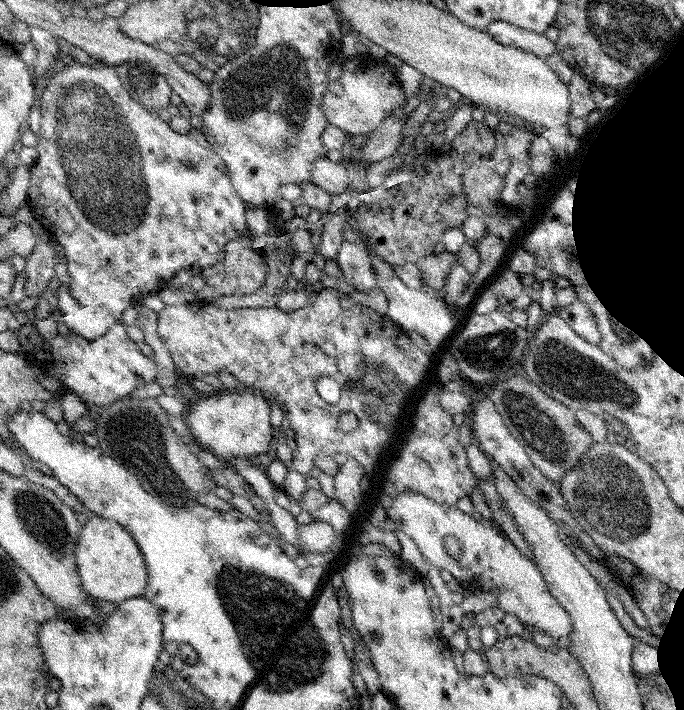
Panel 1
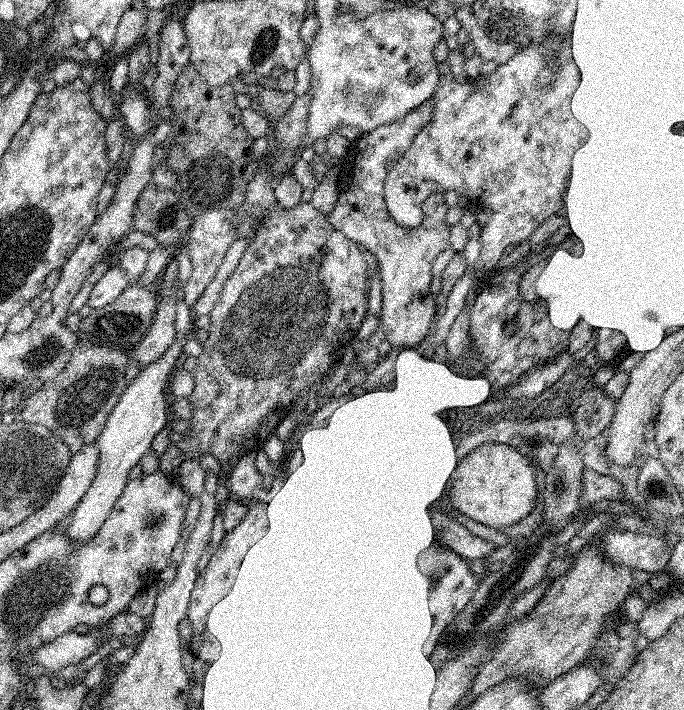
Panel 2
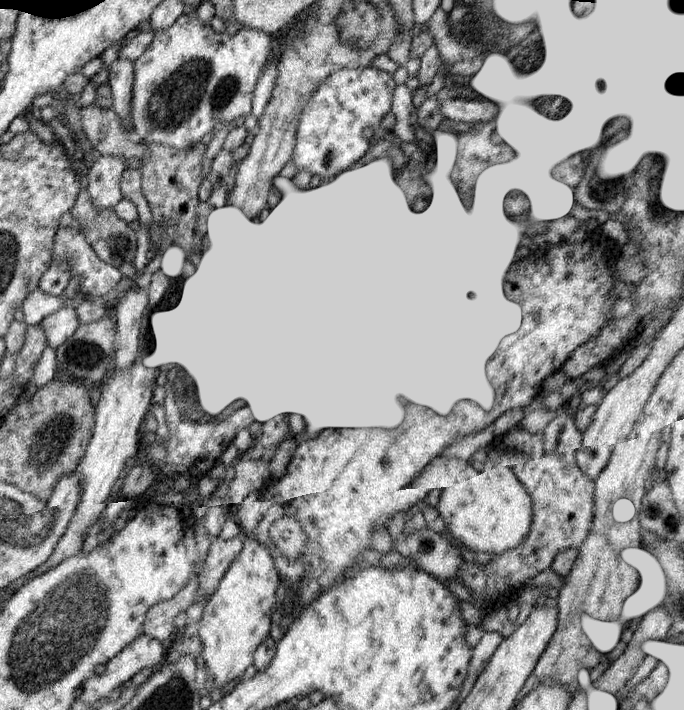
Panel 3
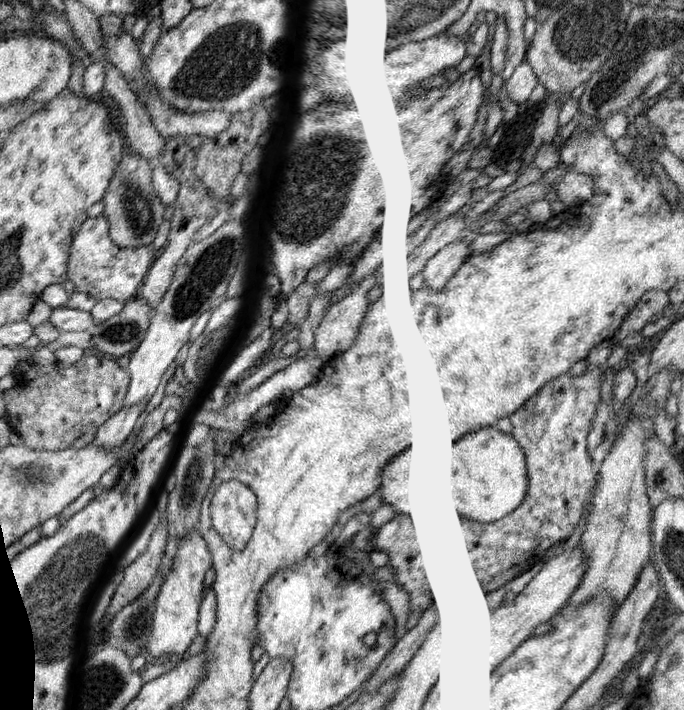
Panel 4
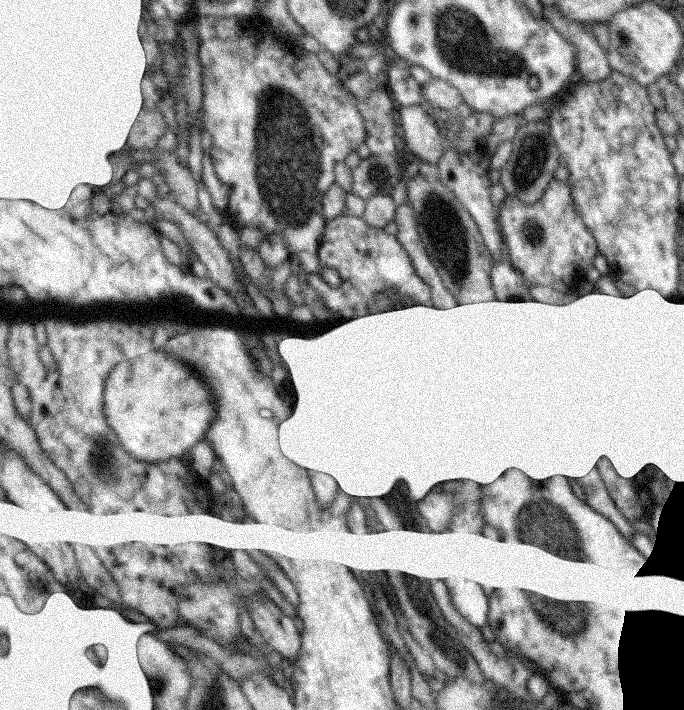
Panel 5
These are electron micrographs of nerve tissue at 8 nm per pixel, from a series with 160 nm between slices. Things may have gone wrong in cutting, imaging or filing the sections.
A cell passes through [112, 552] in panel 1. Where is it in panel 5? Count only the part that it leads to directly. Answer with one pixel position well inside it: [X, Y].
[156, 409]

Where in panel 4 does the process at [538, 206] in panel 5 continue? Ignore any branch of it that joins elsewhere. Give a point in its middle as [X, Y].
[107, 273]

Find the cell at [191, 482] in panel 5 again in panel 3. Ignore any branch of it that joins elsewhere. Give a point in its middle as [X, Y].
[563, 499]

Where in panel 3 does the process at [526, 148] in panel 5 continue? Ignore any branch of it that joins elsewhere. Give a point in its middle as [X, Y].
[111, 239]

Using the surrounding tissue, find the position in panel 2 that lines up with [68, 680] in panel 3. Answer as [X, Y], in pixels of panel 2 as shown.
[50, 641]

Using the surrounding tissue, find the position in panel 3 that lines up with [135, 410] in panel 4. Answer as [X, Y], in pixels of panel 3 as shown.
[109, 449]

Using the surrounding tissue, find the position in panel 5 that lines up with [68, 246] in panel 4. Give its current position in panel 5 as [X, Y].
[583, 215]

